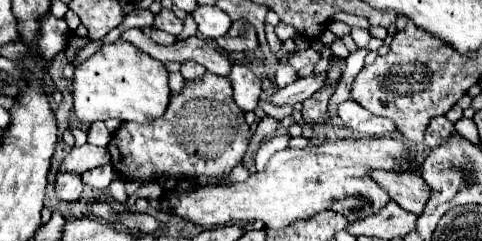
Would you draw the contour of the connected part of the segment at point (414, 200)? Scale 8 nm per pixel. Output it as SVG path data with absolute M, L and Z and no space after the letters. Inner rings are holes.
M376 169L370 171L370 177L396 201L402 209L420 213L424 209L424 203L428 201L428 185L420 175L406 175L398 171L384 171Z

